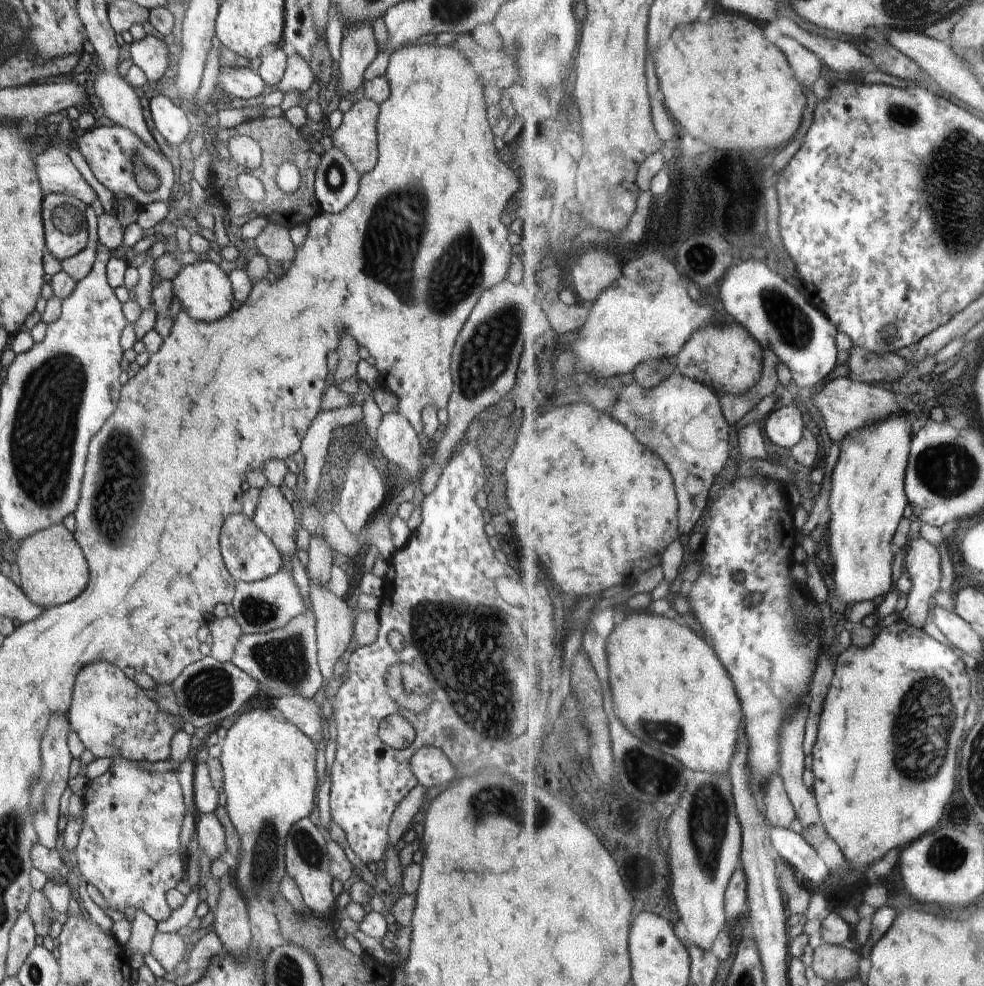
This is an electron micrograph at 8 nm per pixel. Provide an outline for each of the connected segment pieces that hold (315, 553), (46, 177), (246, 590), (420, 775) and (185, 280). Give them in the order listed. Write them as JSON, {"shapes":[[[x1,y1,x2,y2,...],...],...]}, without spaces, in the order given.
{"shapes":[[[322,536,310,537,310,544,308,545,308,566,306,572,308,573,309,584,320,584,320,586,327,586,330,582,330,573,332,568,332,549,330,544,322,538]],[[49,145,46,150,39,149,33,157,42,194,65,194,81,200,87,206,98,198,92,186,82,178,70,158,60,149]],[[280,569,274,576,245,583,235,583,235,593,232,599,234,608,234,620,240,625,243,633,266,633,278,628,284,628,292,618,306,612,304,598,288,570]],[[422,746,410,756,410,772,418,778,424,788,446,786,453,782,458,773,443,750,434,746]],[[211,261,194,262,188,266,182,266,176,278,172,278,172,294,178,298,181,308,194,320,200,322,216,322,224,318,232,310,232,302,235,296,229,279,229,275]]]}

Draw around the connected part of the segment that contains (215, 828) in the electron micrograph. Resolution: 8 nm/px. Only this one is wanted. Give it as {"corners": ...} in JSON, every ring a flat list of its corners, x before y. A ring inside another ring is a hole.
{"corners":[[214,812,196,816,194,833,197,835,198,846,211,861,220,859,226,852,224,827]]}

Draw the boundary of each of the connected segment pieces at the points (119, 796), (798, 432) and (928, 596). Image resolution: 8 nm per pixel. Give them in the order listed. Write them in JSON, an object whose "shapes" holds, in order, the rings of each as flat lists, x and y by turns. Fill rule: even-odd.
{"shapes":[[[115,756,112,766,104,774,88,781,83,800,85,815,75,848,75,870,106,898,108,908,124,913,126,908,133,907,146,912,157,923,168,920,172,910,167,904,166,892,178,886,180,880,187,876,189,868,189,856,182,852,180,844,180,827,186,806,176,771,148,772,140,770,137,762]],[[783,406,773,410,766,421,765,428,774,444,790,449,798,446,806,434,804,414,796,406]],[[920,536,914,541,909,541,905,564,913,577,914,588,902,618,912,626,923,629,931,612,930,602,934,594,945,588,941,550,930,540]]]}

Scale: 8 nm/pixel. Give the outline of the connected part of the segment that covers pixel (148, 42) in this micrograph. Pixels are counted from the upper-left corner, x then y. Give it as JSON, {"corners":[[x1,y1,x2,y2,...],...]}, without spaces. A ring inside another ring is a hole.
{"corners":[[146,35,138,42,130,43,130,58,133,64,141,68,148,81,160,80,170,64,170,53,175,51,174,43]]}

